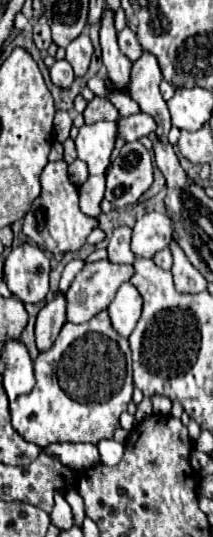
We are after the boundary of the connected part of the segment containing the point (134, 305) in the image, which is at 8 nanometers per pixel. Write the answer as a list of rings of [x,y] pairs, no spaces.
[[[125,282],[115,300],[109,304],[109,316],[111,316],[111,322],[113,322],[113,328],[129,338],[129,334],[133,332],[139,316],[141,316],[141,294],[137,292],[137,288],[131,284],[131,282]]]

